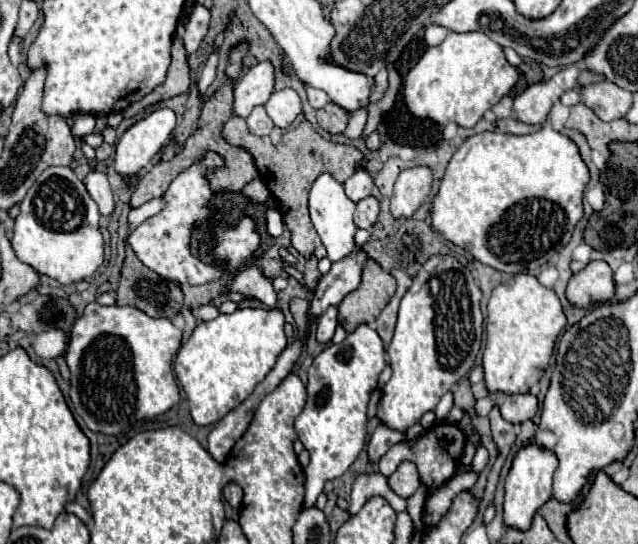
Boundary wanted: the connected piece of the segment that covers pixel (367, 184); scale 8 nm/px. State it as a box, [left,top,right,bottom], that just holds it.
[345,170,373,202]

